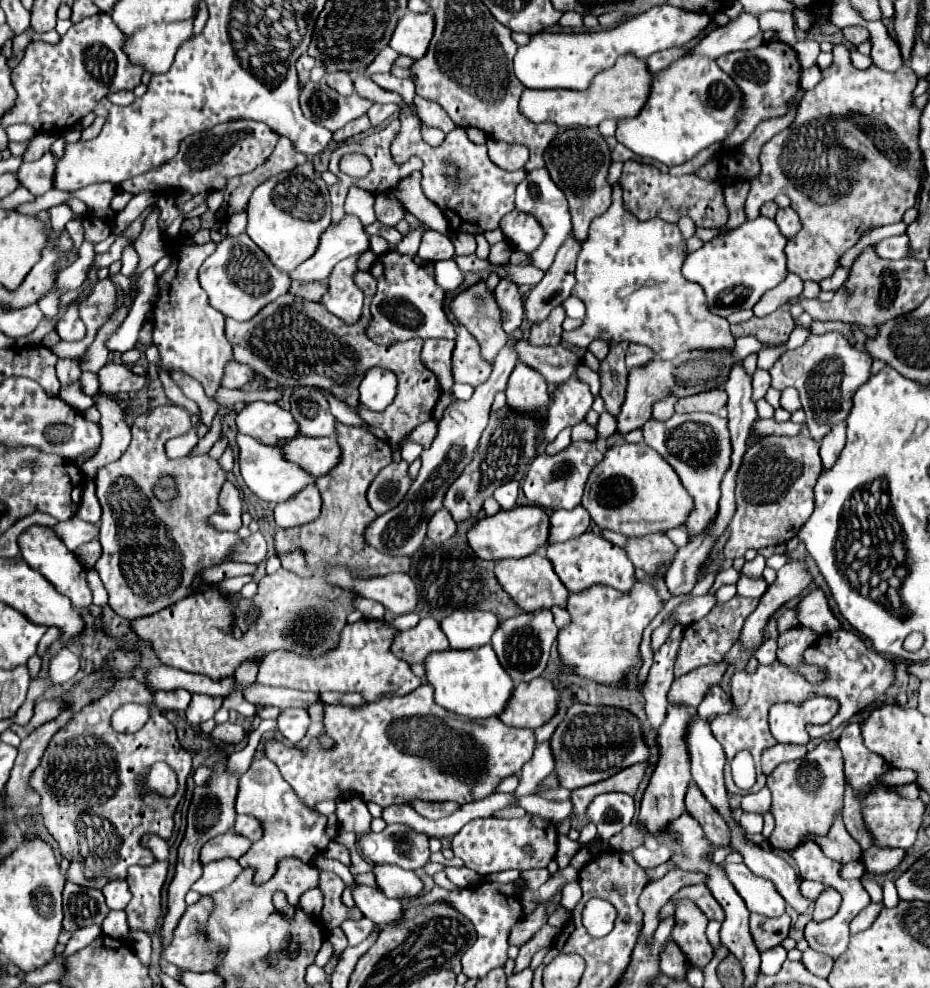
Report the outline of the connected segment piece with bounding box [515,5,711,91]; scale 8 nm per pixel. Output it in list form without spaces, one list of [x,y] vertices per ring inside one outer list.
[[[655,5],[649,11],[627,19],[619,27],[599,33],[537,33],[531,35],[529,45],[519,47],[515,55],[515,75],[529,89],[585,91],[597,73],[613,67],[617,57],[635,55],[647,59],[657,51],[683,47],[695,39],[709,21],[711,19],[705,13],[683,11],[673,5]]]

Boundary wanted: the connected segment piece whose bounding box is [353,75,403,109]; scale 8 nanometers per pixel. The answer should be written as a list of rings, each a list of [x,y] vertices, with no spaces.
[[[359,75],[359,77],[355,77],[353,85],[355,85],[355,93],[357,95],[361,95],[365,99],[371,99],[373,103],[395,103],[395,105],[399,105],[403,109],[403,97],[401,95],[381,89],[369,77],[361,77]]]

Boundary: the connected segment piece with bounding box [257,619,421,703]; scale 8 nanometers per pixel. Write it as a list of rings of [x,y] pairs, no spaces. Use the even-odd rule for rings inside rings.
[[[361,619],[343,629],[339,647],[325,657],[297,657],[295,653],[269,653],[259,665],[257,683],[267,687],[289,687],[299,691],[359,691],[367,703],[381,697],[407,695],[421,685],[411,665],[391,653],[391,643],[399,631],[385,621]]]

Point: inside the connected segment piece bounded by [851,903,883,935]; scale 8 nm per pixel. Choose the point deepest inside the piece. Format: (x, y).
(864, 920)

